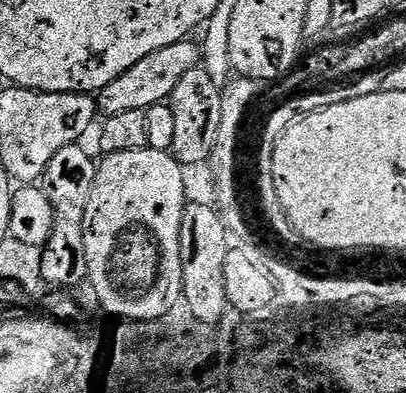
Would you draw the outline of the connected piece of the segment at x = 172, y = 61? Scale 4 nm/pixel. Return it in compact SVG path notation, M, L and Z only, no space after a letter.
M193 40L167 44L167 48L159 48L159 52L151 52L151 56L143 56L139 64L127 68L123 76L115 76L107 88L96 95L95 101L102 115L118 114L119 112L149 111L152 106L159 106L170 101L179 80L187 76L187 72L198 69L203 58L203 50Z

